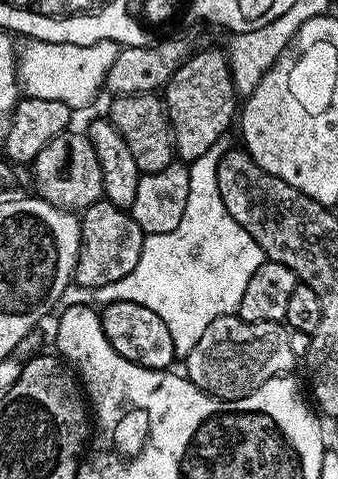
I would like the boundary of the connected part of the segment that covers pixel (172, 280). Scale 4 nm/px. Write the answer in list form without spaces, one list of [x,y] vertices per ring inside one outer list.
[[[222,139],[214,143],[205,154],[190,164],[189,201],[185,205],[181,224],[172,233],[164,235],[149,235],[142,241],[143,248],[139,251],[135,263],[122,272],[117,281],[104,287],[68,287],[66,298],[71,303],[86,303],[88,305],[106,305],[123,301],[133,301],[137,305],[145,305],[145,309],[153,309],[161,321],[165,321],[165,329],[169,329],[169,337],[173,337],[176,356],[186,357],[201,341],[201,333],[217,321],[217,317],[236,314],[237,305],[241,301],[241,293],[245,293],[245,285],[249,285],[249,277],[257,273],[257,269],[265,261],[263,251],[258,247],[253,237],[229,215],[217,185],[217,167],[221,157],[230,149],[228,140]]]

